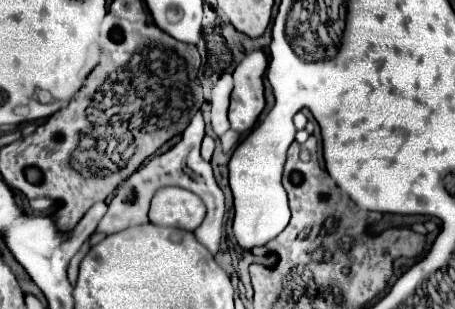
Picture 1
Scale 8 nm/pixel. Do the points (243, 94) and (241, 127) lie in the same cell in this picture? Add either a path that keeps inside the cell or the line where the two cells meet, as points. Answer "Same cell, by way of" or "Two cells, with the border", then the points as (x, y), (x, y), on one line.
Same cell, by way of (249, 108), (246, 126)

